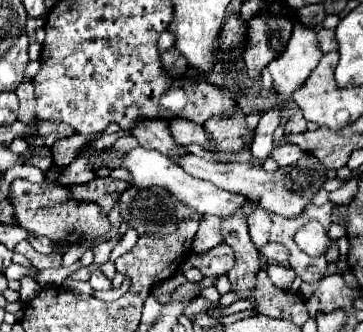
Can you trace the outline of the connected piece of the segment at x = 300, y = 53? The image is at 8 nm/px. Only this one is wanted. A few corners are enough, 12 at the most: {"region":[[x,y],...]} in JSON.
{"region":[[298,22],[268,66],[278,98],[290,98],[318,66],[316,30]]}

